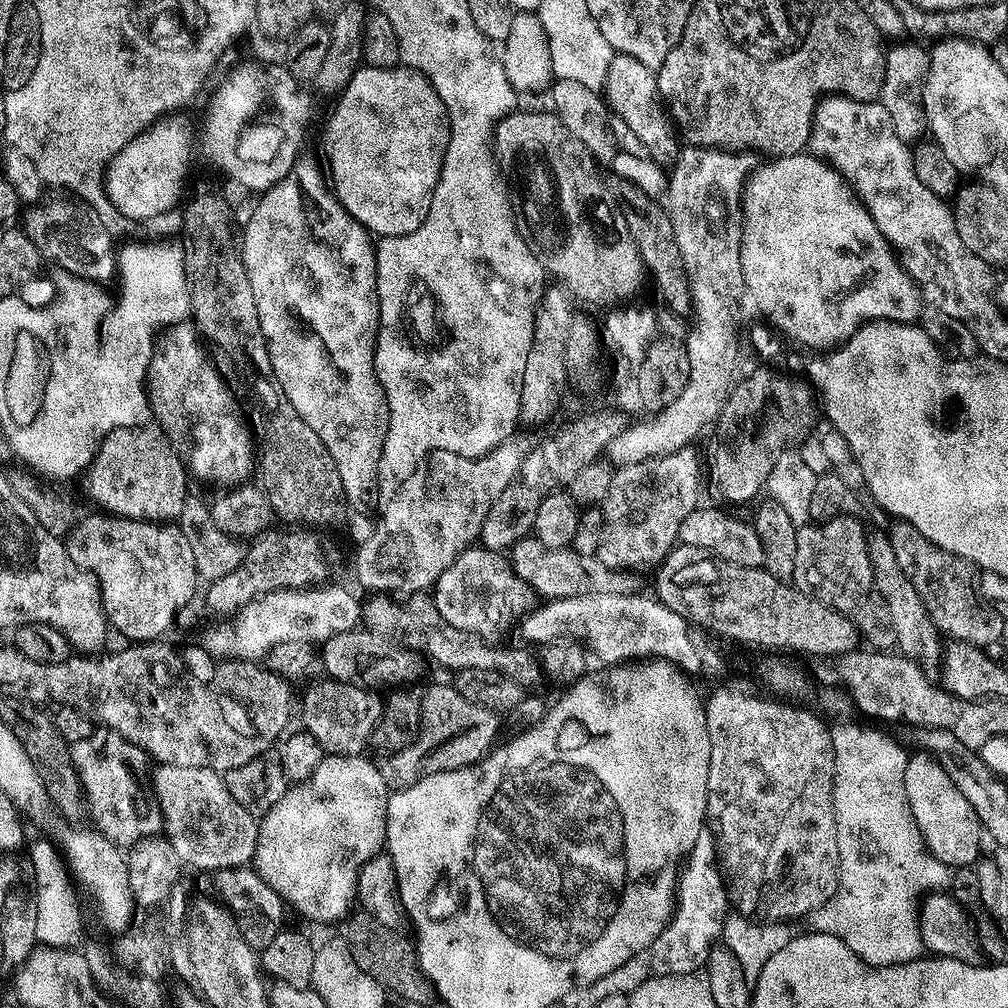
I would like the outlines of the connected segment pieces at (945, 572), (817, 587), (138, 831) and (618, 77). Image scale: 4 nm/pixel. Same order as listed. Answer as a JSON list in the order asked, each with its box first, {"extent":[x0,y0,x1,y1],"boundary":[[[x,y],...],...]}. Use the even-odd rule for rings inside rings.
[{"extent":[890,522,1006,649],"boundary":[[[896,522],[893,525],[890,539],[894,546],[894,558],[898,558],[898,566],[906,570],[910,582],[914,582],[914,590],[922,594],[922,602],[926,602],[926,610],[937,628],[952,640],[991,649],[991,644],[1003,638],[1006,621],[987,604],[978,602],[978,576],[973,565],[934,546],[925,536],[918,534],[913,524]]]},{"extent":[794,514,873,613],"boundary":[[[845,514],[829,520],[809,522],[796,533],[798,554],[794,554],[795,587],[808,593],[835,612],[851,613],[873,591],[872,562],[868,549],[869,533],[856,516]]]},{"extent":[70,726,164,850],"boundary":[[[103,726],[70,745],[74,770],[84,789],[87,811],[96,815],[95,827],[100,835],[121,850],[131,848],[143,836],[157,835],[164,826],[164,816],[146,788],[144,793],[138,781],[128,780],[128,756],[124,751],[129,748],[127,740]]]},{"extent":[604,55,682,166],"boundary":[[[615,55],[610,70],[607,71],[604,96],[609,109],[626,122],[628,128],[646,145],[652,161],[661,166],[675,164],[682,151],[682,144],[675,123],[667,113],[667,107],[661,98],[653,69],[628,55]]]}]

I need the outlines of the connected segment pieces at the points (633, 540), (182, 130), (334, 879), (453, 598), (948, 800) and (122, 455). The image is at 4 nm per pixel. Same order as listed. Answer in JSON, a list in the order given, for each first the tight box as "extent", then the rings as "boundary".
[{"extent":[595,447,701,570],"boundary":[[[695,447],[679,448],[665,456],[646,458],[642,462],[634,462],[617,467],[612,473],[610,494],[606,494],[602,505],[604,510],[604,533],[595,557],[607,568],[617,570],[633,570],[643,564],[655,565],[664,559],[680,539],[680,527],[690,514],[701,503],[700,500],[700,456]]]},{"extent":[104,114,188,220],"boundary":[[[172,114],[136,136],[108,163],[104,171],[104,189],[117,213],[120,211],[130,220],[152,220],[155,216],[166,215],[176,203],[179,205],[185,199],[184,179],[187,176],[188,124],[180,114]]]},{"extent":[252,754,390,924],"boundary":[[[364,754],[359,756],[325,755],[324,759],[320,761],[320,765],[314,770],[314,774],[310,774],[308,780],[293,783],[287,789],[282,799],[271,810],[264,813],[258,824],[256,852],[252,856],[252,864],[255,867],[257,875],[264,879],[266,886],[270,890],[274,890],[284,899],[285,905],[291,911],[293,908],[294,911],[301,912],[306,919],[317,920],[320,924],[332,924],[335,920],[340,922],[349,915],[350,909],[353,907],[351,904],[354,904],[356,900],[356,879],[360,873],[360,867],[370,858],[381,855],[382,849],[385,847],[388,839],[388,835],[386,834],[386,814],[388,813],[390,789],[386,786],[386,782],[382,782],[382,774],[379,767],[375,763],[371,764],[366,757],[367,755]]]},{"extent":[431,546,534,642],"boundary":[[[483,546],[468,548],[446,569],[436,580],[431,598],[438,614],[442,614],[450,626],[489,642],[495,641],[495,636],[502,635],[516,619],[517,623],[534,607],[532,589],[516,576],[509,561],[501,553]]]},{"extent":[906,750,982,868],"boundary":[[[916,750],[909,755],[906,762],[906,798],[910,802],[910,814],[914,814],[914,822],[922,834],[924,844],[938,862],[947,864],[949,868],[967,868],[981,859],[980,836],[982,825],[974,806],[966,802],[966,798],[954,786],[950,774],[934,756],[923,750]]]},{"extent":[86,423,190,522],"boundary":[[[151,423],[137,428],[119,428],[100,441],[91,464],[86,469],[88,496],[105,508],[105,513],[123,516],[125,520],[176,522],[182,504],[190,493],[185,461],[175,452],[173,441]]]}]

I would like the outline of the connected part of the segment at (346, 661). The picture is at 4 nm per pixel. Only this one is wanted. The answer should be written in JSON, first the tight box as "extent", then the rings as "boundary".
{"extent":[318,630,426,690],"boundary":[[[371,630],[343,632],[323,641],[322,648],[324,653],[321,656],[319,653],[318,660],[324,663],[324,668],[328,671],[325,673],[331,679],[341,680],[347,684],[358,684],[369,690],[380,690],[383,684],[408,686],[404,684],[418,679],[423,674],[426,663],[421,653]]]}

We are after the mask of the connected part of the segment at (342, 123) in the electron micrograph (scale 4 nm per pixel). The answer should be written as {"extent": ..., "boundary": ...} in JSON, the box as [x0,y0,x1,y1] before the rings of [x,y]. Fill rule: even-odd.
{"extent":[324,66,450,237],"boundary":[[[361,66],[335,100],[336,109],[324,128],[324,148],[329,160],[326,172],[336,199],[373,237],[405,236],[418,230],[418,226],[426,222],[450,138],[448,115],[446,106],[442,106],[442,98],[438,98],[434,86],[430,86],[421,72],[404,66]]]}

